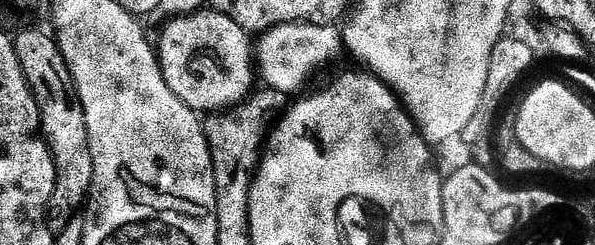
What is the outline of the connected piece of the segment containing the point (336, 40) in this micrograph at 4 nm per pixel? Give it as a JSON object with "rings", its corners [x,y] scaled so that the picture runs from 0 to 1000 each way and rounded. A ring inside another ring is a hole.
{"rings":[[[476,94],[467,98],[466,106],[459,110],[457,122],[452,131],[447,131],[445,139],[440,139],[437,147],[439,180],[434,171],[429,192],[429,241],[430,253],[435,261],[435,306],[439,318],[439,306],[442,318],[445,318],[445,339],[452,355],[461,355],[462,367],[467,371],[472,388],[492,388],[497,392],[501,380],[497,371],[506,371],[513,355],[513,335],[518,331],[519,318],[524,314],[526,302],[531,298],[533,286],[538,282],[538,273],[546,273],[551,265],[553,253],[558,249],[558,241],[566,241],[571,233],[571,224],[576,224],[576,143],[571,122],[565,106],[555,102],[550,110],[536,110],[533,102],[523,102],[521,94]]]}

